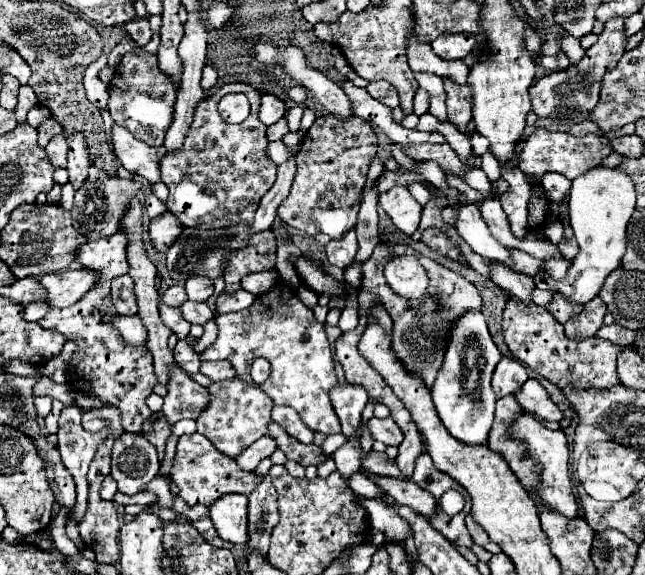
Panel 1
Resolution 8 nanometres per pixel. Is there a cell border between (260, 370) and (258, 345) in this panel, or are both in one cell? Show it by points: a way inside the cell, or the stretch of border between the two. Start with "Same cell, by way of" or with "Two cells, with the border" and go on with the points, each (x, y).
Two cells, with the border (243, 379), (250, 385), (254, 385), (254, 381), (250, 376), (251, 365), (257, 358), (265, 358), (271, 364), (271, 374), (260, 386), (264, 390)

